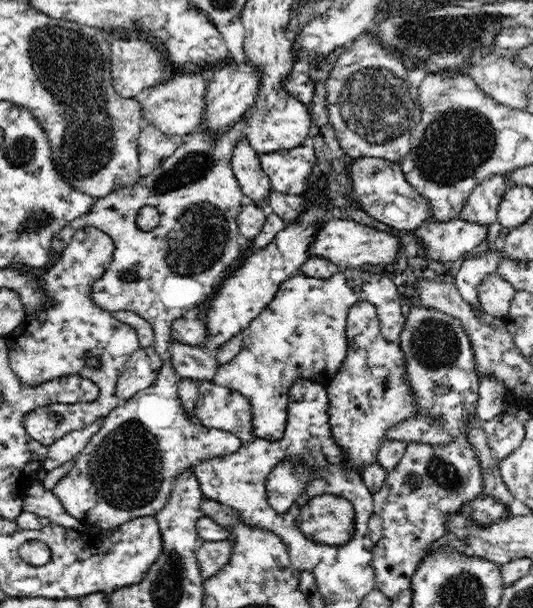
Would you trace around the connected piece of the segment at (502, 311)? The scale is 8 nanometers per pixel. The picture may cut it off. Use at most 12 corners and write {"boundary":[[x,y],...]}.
{"boundary":[[498,273],[478,287],[485,313],[508,314],[515,287]]}

